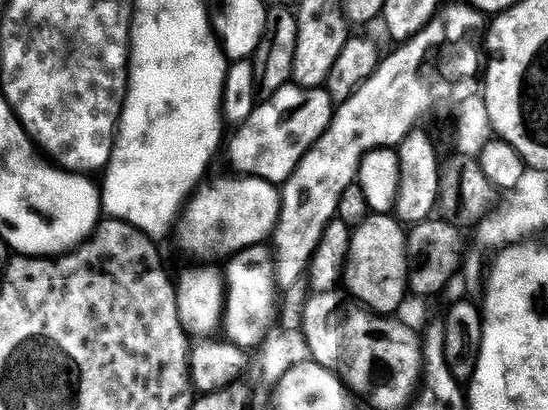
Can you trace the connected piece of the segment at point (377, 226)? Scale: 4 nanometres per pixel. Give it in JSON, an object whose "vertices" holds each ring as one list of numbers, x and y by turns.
{"vertices":[[370,214,353,231,349,246,349,260,345,262,344,286,349,286,352,297,361,307,379,316,392,316,410,290,407,231,392,214]]}

